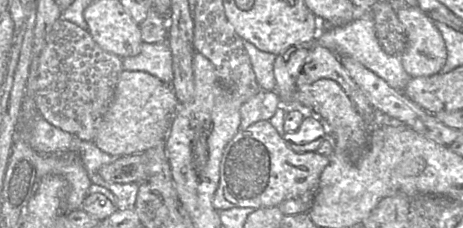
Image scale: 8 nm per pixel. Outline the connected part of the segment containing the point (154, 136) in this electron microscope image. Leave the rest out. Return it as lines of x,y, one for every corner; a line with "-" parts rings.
124,70
94,143
103,152
116,157
143,153
166,140
179,107
180,102
171,84
143,71

